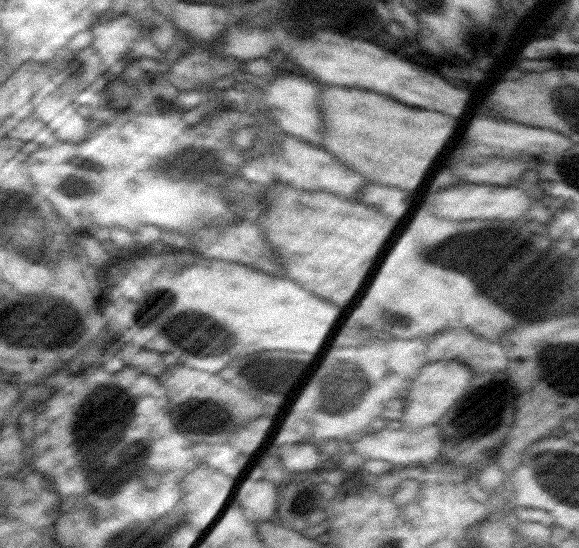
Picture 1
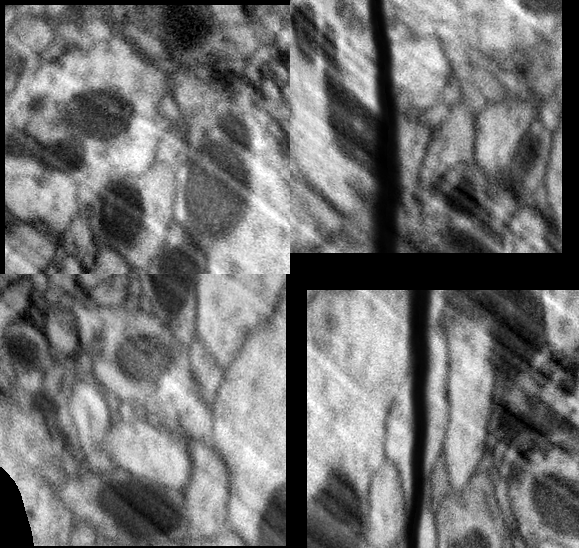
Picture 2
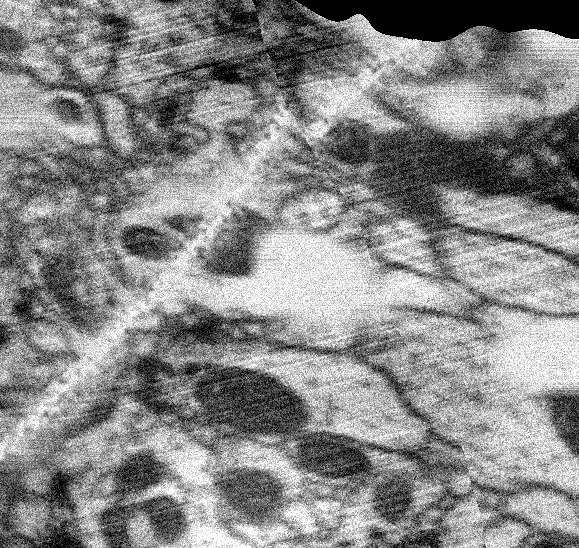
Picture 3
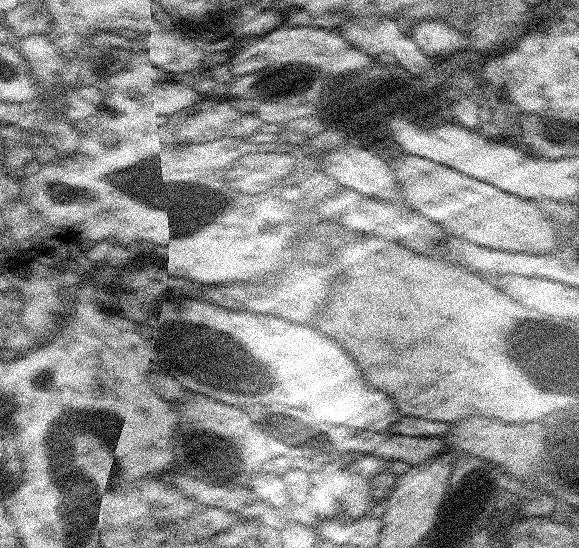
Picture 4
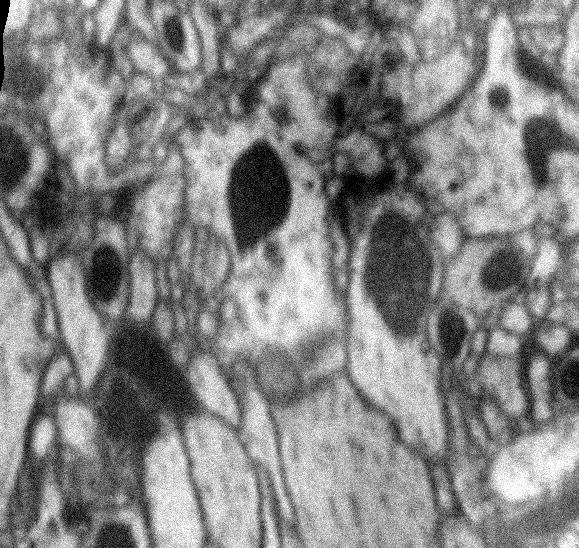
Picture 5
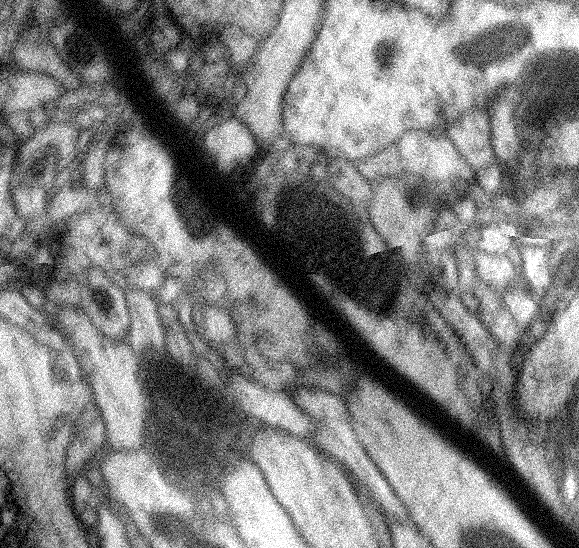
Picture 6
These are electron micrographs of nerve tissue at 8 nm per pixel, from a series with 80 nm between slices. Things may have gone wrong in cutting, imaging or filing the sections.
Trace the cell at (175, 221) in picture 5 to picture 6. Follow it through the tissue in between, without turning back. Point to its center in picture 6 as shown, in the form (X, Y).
(89, 243)

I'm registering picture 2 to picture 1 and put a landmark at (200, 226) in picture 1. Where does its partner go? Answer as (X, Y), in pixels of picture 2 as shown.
(306, 146)

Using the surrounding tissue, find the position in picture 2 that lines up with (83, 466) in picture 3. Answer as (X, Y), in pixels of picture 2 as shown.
(94, 61)

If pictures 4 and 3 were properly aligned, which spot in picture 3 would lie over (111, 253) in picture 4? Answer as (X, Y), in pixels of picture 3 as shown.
(163, 326)

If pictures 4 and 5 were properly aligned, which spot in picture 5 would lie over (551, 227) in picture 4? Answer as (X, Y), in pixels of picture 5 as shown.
(228, 540)

